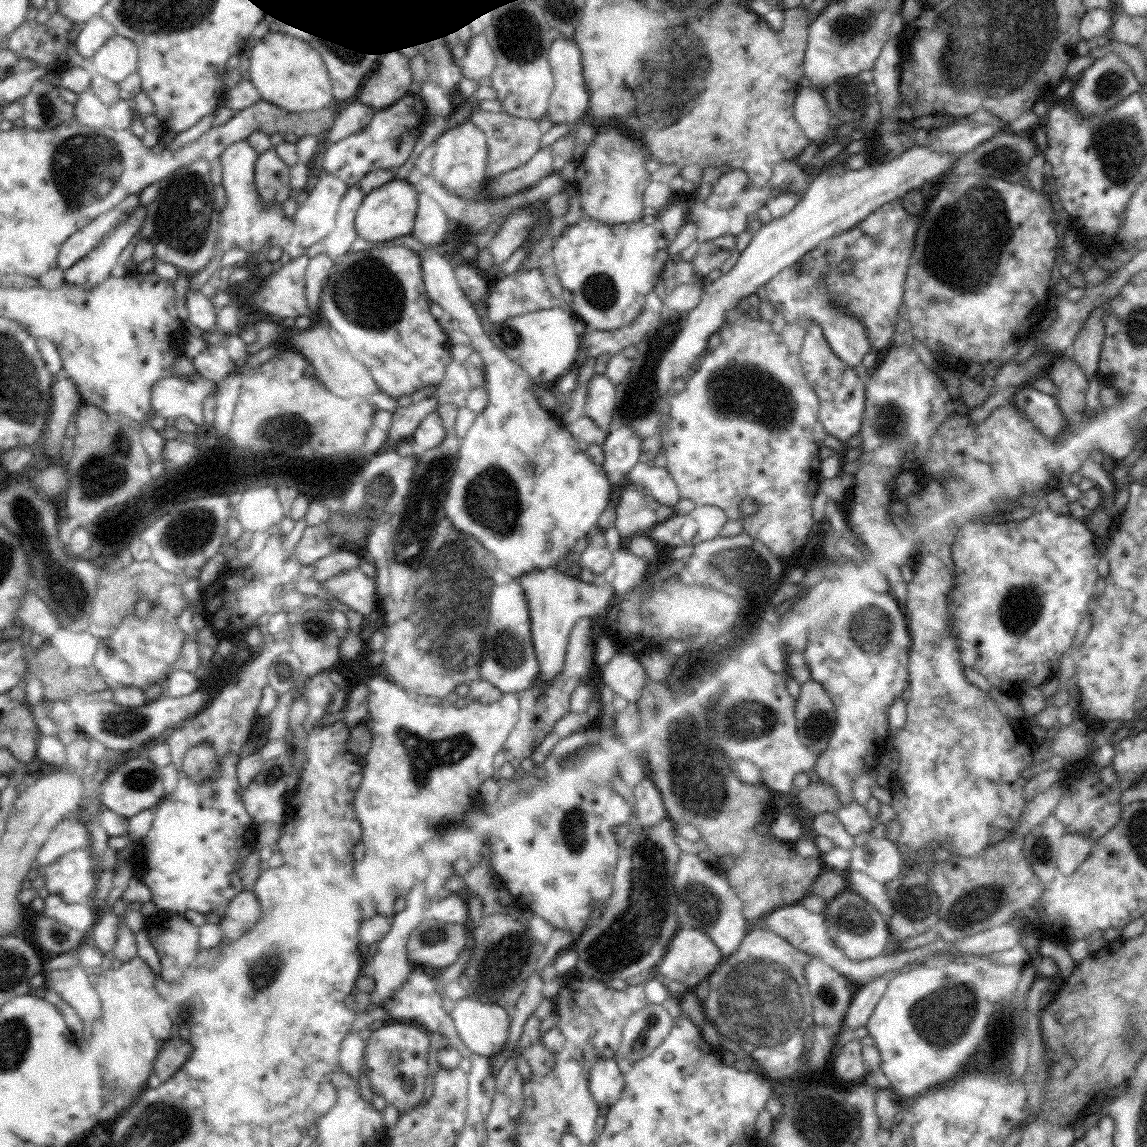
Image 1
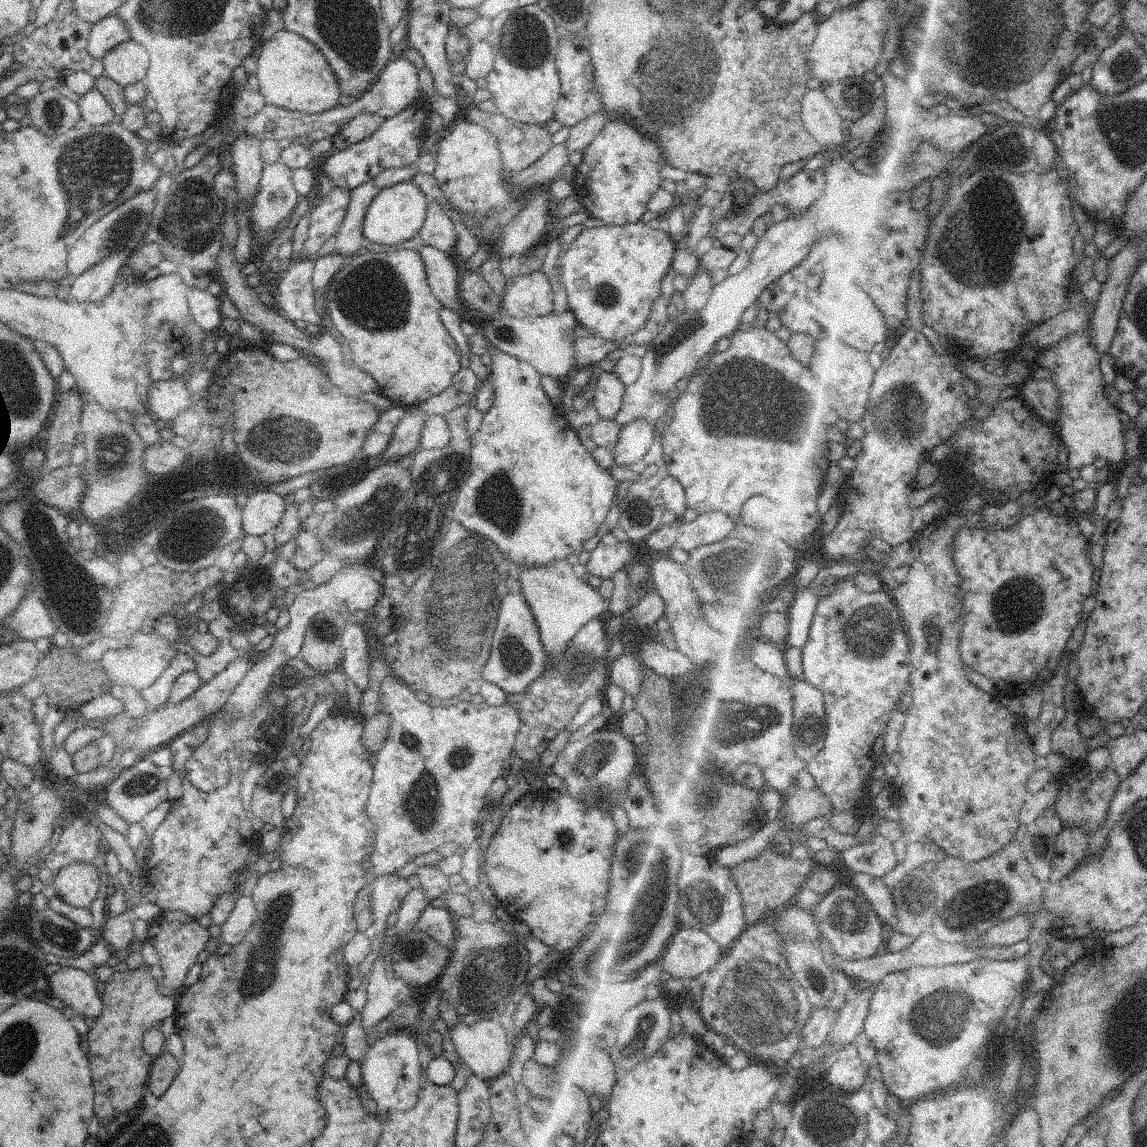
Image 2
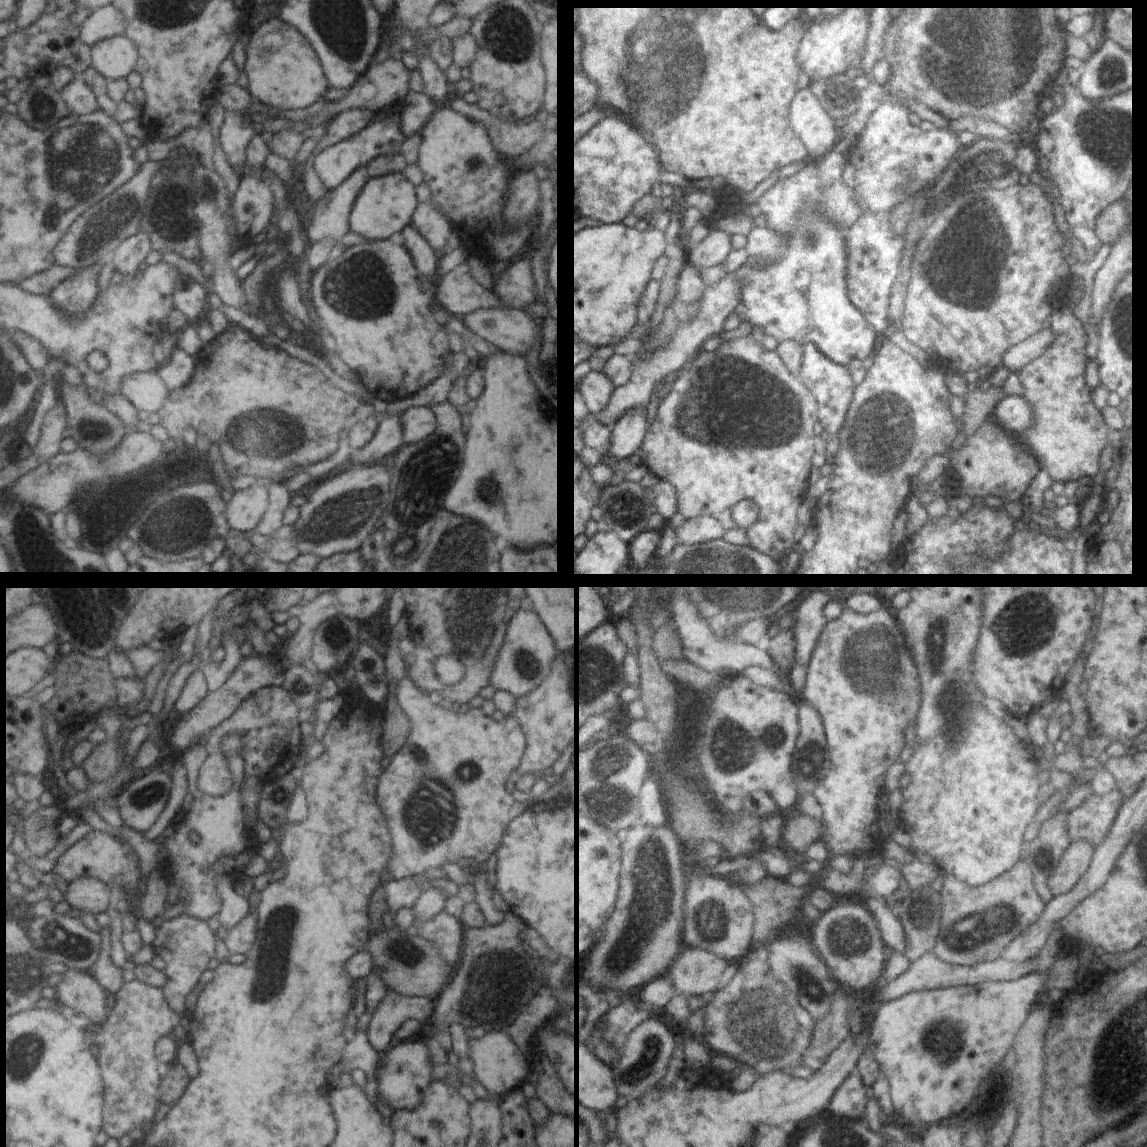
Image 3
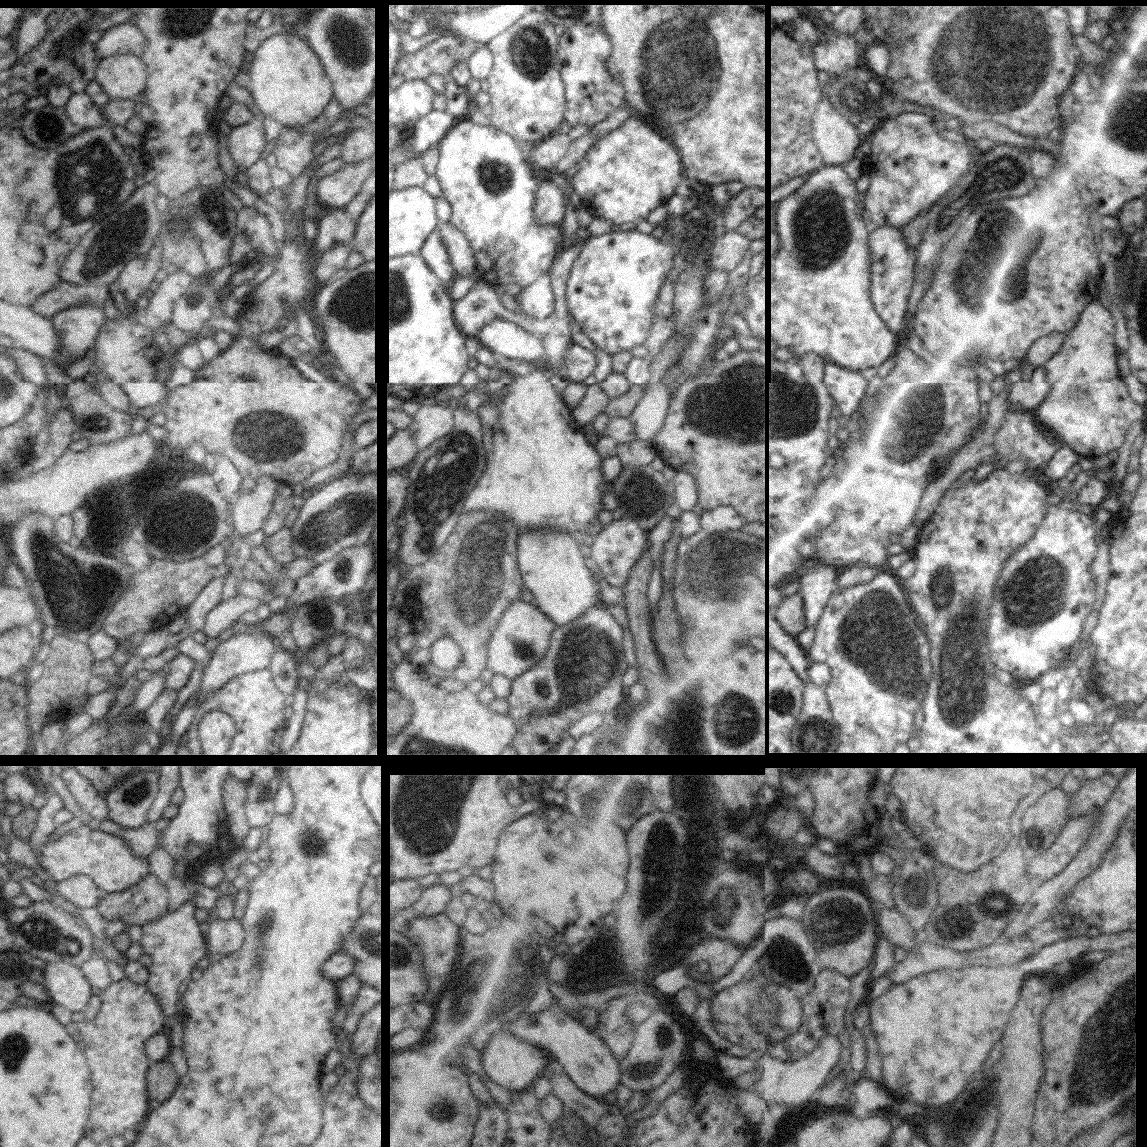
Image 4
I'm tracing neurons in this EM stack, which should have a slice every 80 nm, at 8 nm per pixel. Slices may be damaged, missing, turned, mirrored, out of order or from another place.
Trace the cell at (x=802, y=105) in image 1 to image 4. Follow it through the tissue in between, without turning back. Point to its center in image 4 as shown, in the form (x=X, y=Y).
(x=837, y=138)

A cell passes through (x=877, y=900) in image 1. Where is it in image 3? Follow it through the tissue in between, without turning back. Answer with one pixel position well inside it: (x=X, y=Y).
(x=895, y=935)

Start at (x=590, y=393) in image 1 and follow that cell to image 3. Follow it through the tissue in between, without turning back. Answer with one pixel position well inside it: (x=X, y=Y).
(x=597, y=388)

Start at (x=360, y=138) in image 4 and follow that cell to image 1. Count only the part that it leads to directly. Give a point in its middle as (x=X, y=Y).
(x=355, y=118)

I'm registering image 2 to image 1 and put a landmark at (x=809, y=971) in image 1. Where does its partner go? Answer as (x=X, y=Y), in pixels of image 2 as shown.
(x=803, y=969)

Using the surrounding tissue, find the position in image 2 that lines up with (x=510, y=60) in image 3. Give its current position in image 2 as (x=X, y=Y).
(x=525, y=69)

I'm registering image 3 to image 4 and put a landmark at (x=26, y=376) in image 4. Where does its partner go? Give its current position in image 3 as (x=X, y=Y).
(x=22, y=359)

